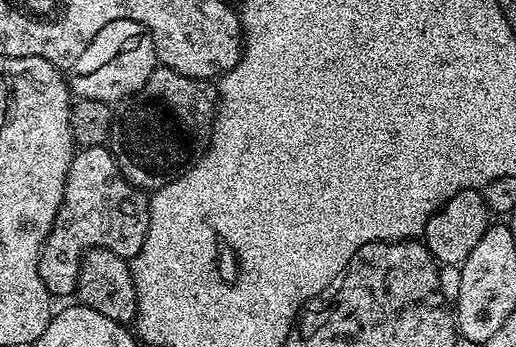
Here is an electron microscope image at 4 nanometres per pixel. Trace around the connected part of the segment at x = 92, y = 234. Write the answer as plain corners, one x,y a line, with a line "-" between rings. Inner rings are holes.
107,146
80,147
70,161
62,205
44,248
40,250
38,273
42,273
48,292
54,297
71,296
75,292
80,258
89,247
105,247
123,259
132,260
146,239
148,201
145,192
124,180
120,166

